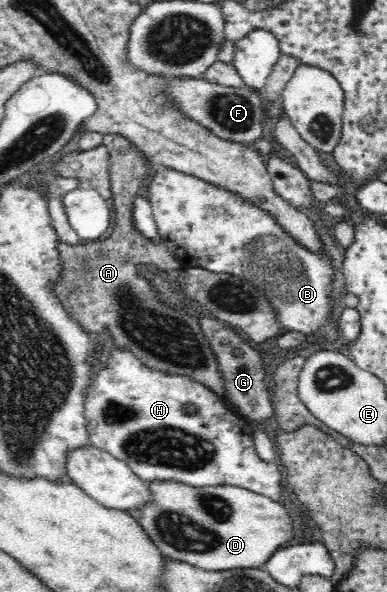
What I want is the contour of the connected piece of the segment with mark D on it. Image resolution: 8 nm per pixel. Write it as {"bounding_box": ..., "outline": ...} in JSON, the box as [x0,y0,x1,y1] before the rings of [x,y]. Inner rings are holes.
{"bounding_box":[137,479,293,571],"outline":[[[167,479],[167,481],[147,481],[147,488],[151,492],[151,501],[139,507],[137,522],[164,557],[187,562],[201,570],[226,571],[263,567],[271,555],[283,548],[283,545],[293,537],[293,521],[283,504],[242,487],[235,485],[193,487]]]}

